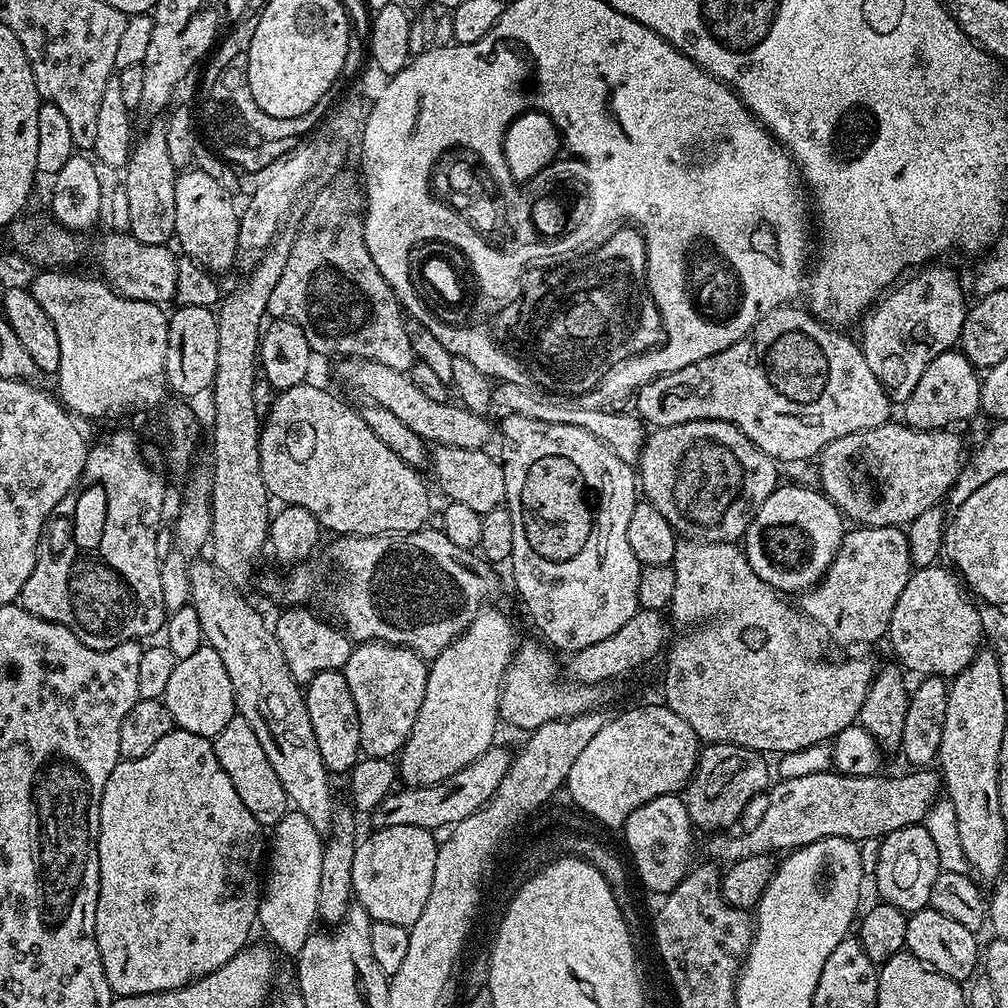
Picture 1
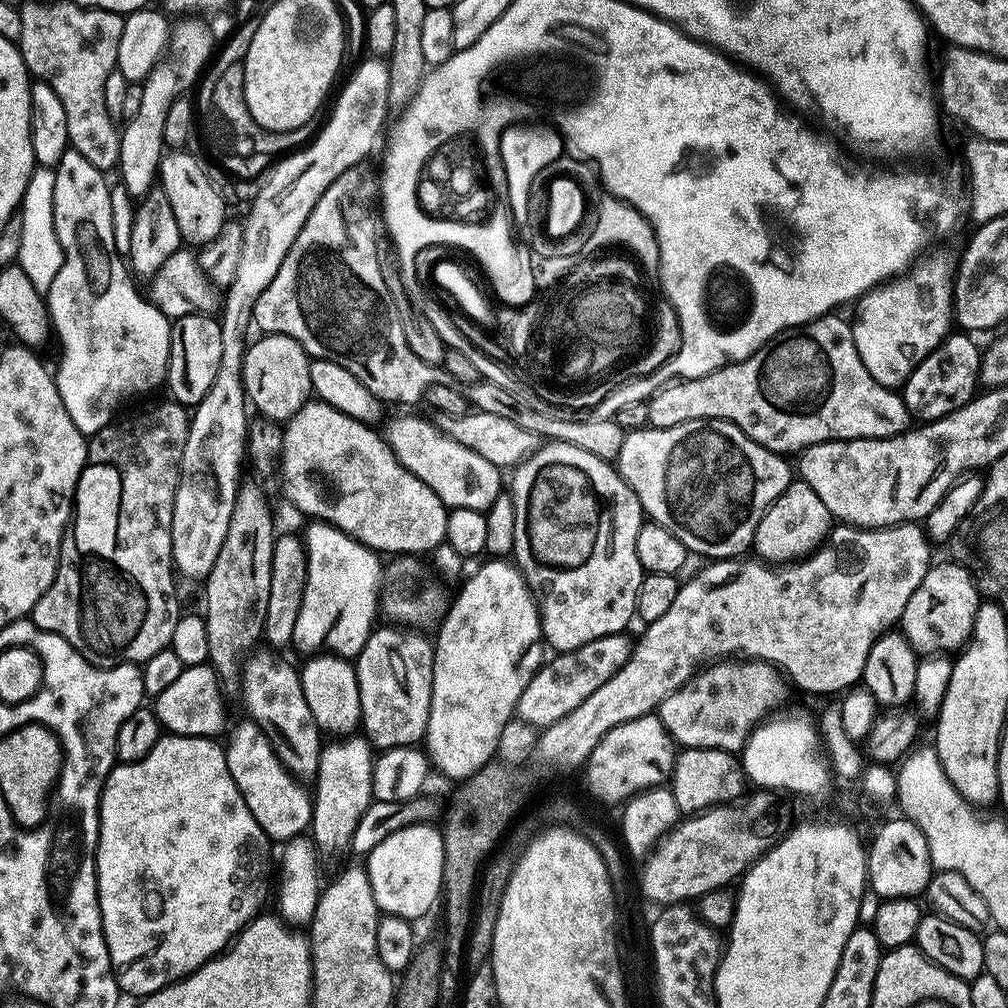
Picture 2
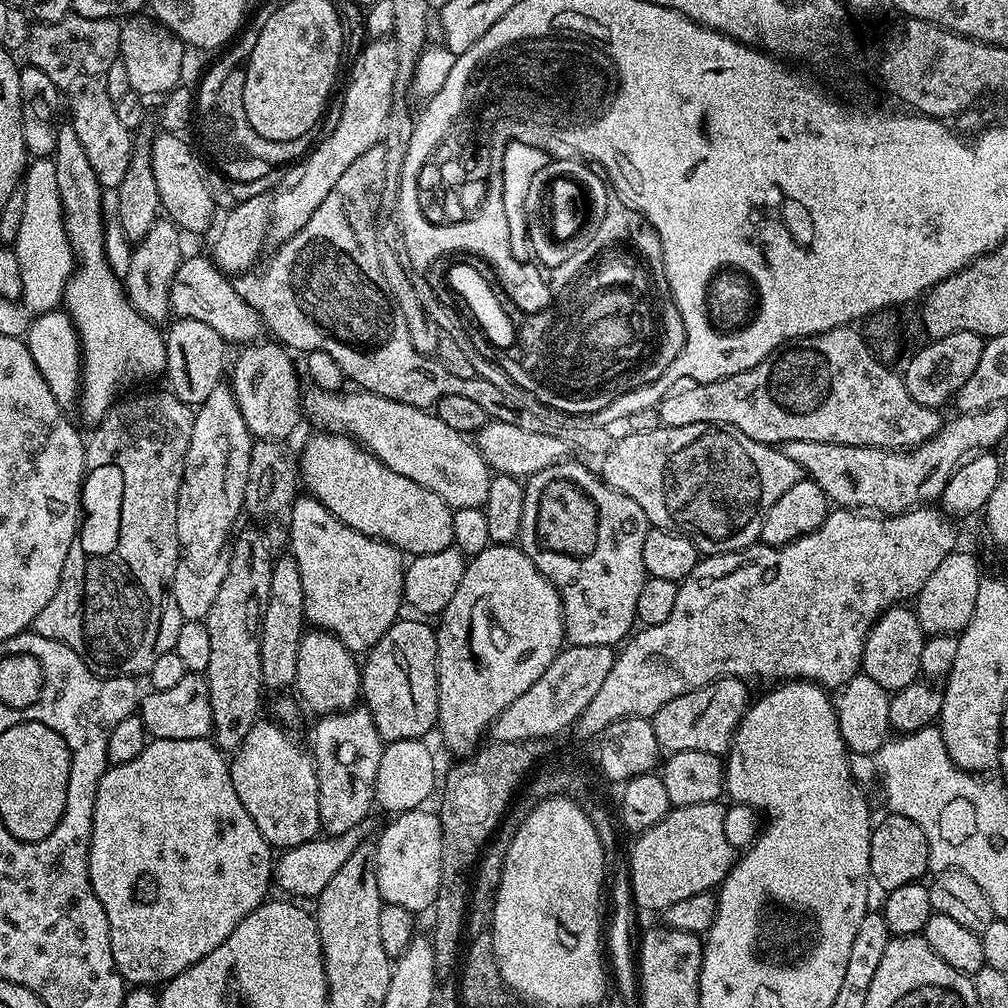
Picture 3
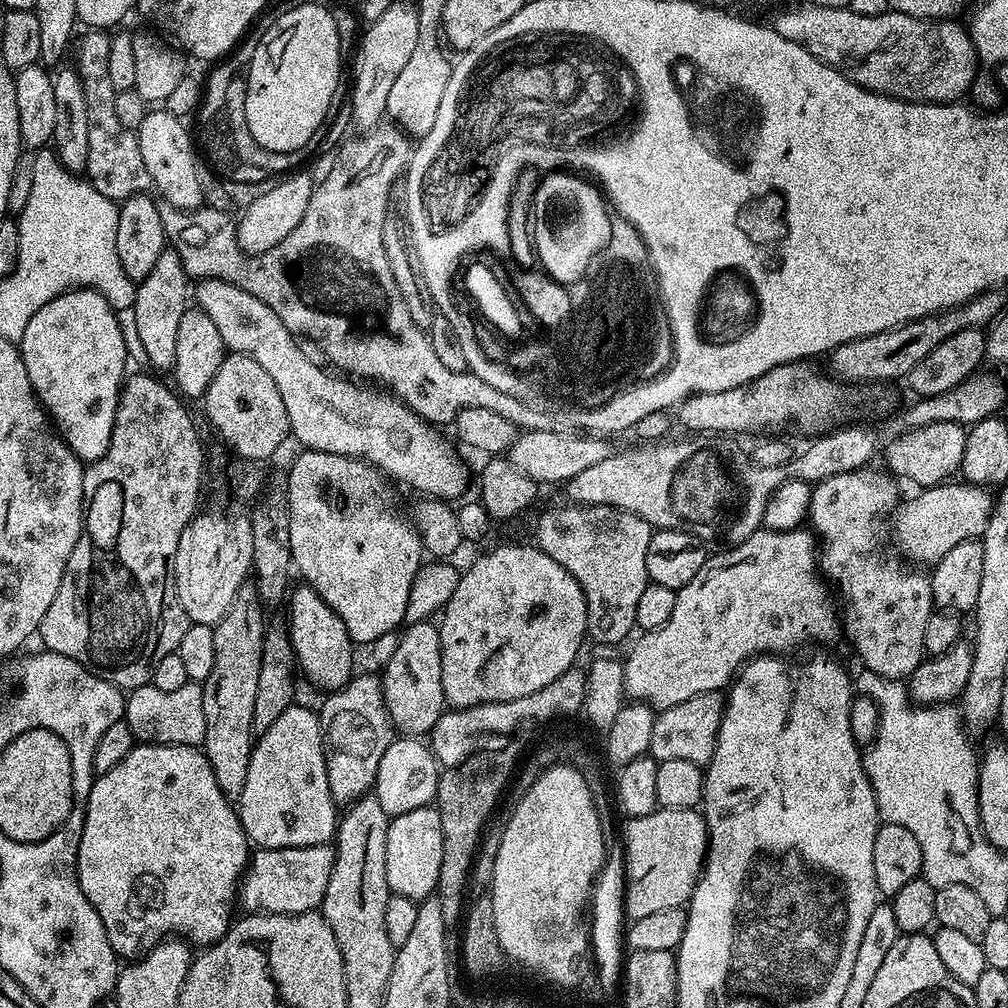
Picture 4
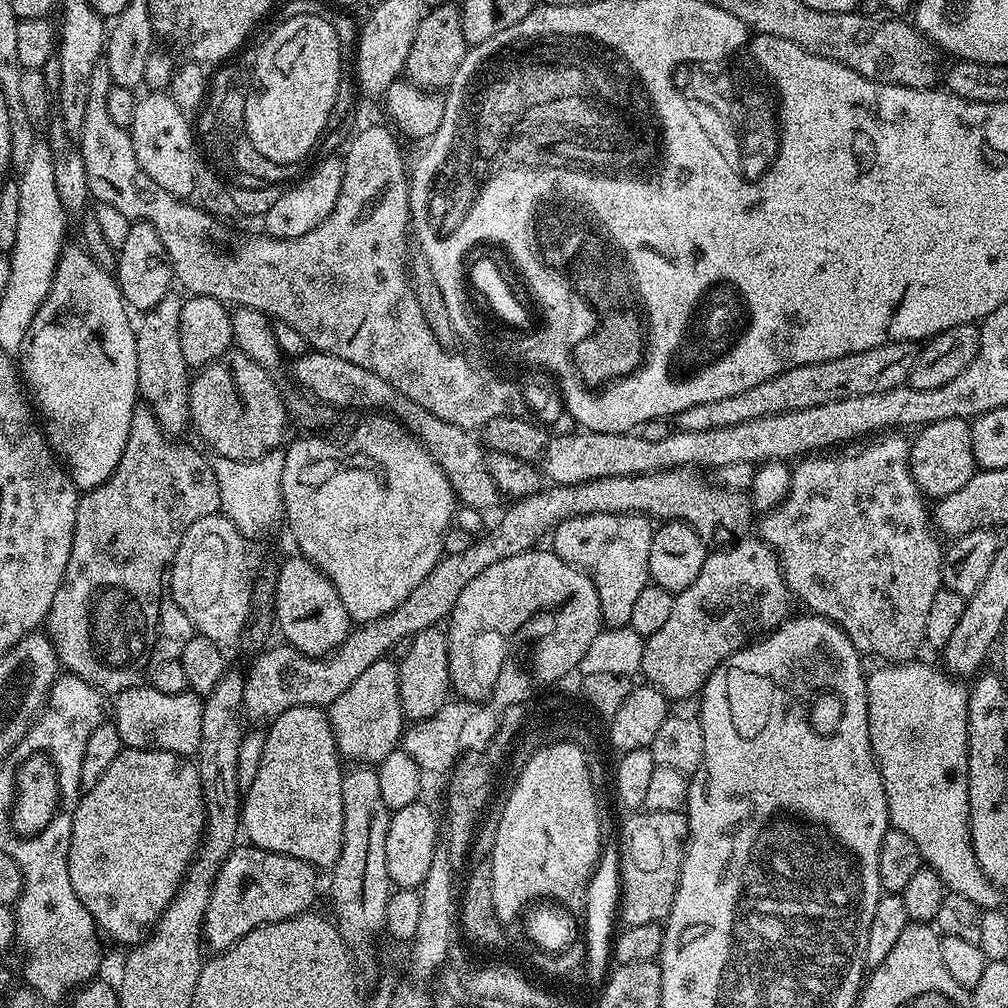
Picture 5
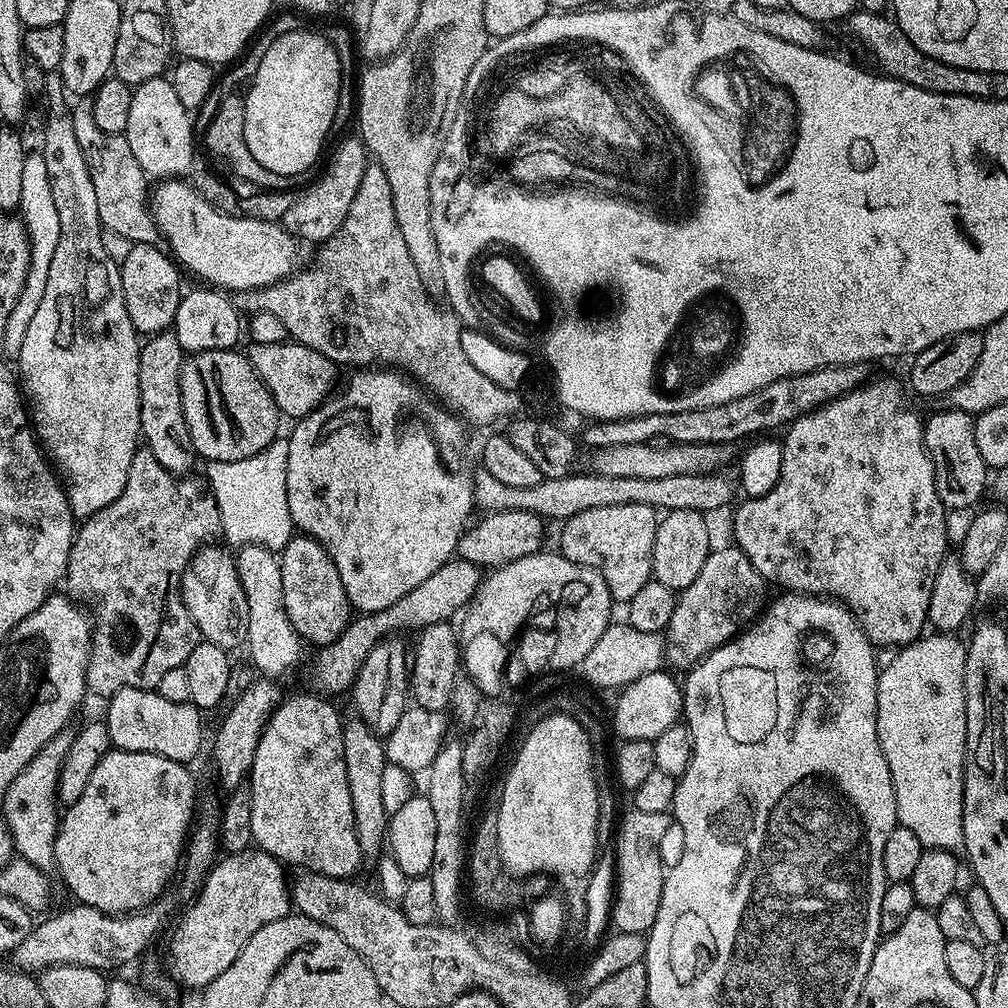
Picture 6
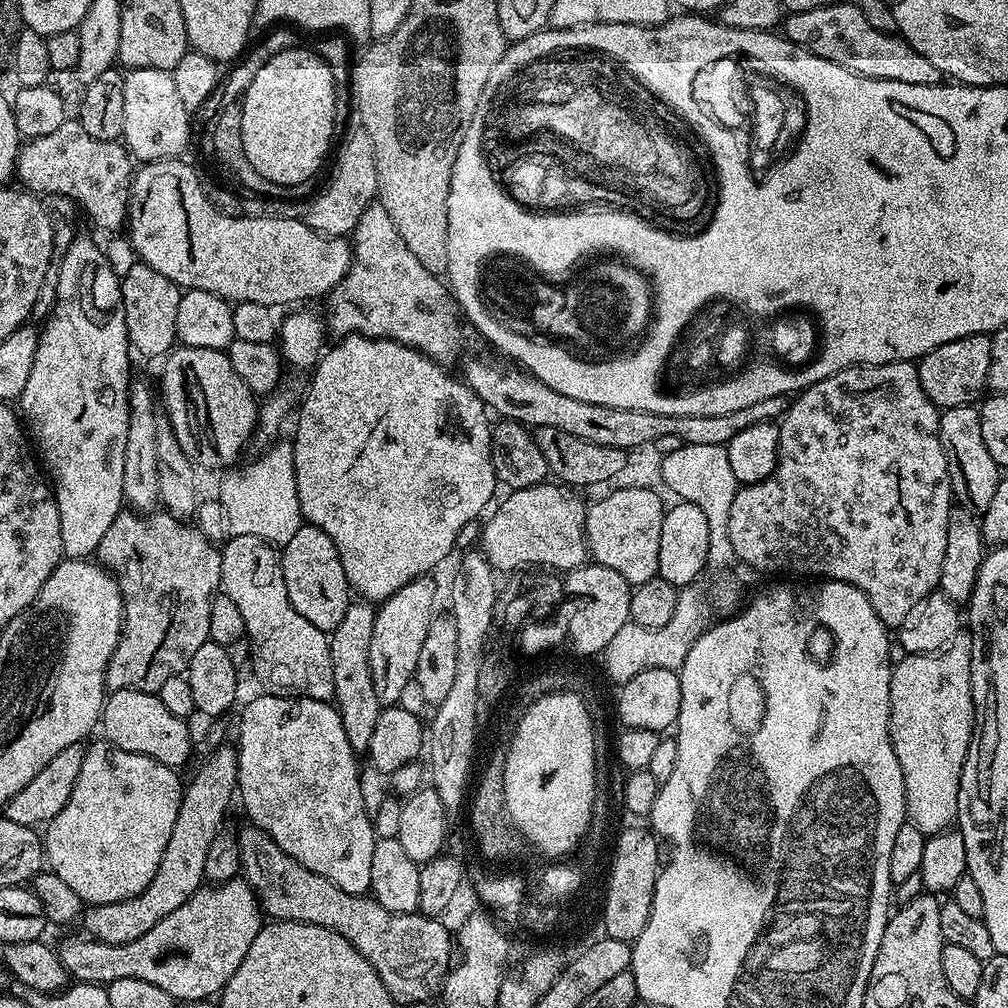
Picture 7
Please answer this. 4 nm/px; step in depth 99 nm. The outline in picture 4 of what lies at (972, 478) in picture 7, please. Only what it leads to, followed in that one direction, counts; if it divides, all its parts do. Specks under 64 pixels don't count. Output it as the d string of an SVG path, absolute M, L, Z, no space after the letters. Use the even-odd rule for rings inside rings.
M934 422L913 432L906 432L886 445L887 471L901 481L920 484L916 486L921 489L951 481L960 471L962 450L966 450L967 437L965 425L954 422Z

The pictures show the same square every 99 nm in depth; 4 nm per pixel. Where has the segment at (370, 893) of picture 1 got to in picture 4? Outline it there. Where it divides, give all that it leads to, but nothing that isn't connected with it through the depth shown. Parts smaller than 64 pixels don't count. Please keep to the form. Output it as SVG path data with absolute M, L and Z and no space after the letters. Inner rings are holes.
M429 806L391 817L386 834L386 882L389 893L417 902L429 899L436 891L441 869L442 823L437 809Z

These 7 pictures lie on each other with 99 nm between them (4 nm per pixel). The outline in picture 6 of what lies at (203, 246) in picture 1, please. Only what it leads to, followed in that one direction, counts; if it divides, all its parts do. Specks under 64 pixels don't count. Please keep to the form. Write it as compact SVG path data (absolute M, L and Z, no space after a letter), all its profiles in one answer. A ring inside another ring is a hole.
M159 76L150 82L142 82L132 89L130 98L130 119L126 121L124 137L130 142L130 151L138 158L144 175L157 181L184 178L194 167L192 160L193 117L178 102L171 79Z

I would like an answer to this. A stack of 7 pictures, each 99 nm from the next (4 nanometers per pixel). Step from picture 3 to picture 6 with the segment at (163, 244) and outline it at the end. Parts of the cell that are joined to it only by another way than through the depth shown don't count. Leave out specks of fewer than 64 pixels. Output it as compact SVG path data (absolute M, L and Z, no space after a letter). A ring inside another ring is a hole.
M169 330L167 332L158 332L149 335L147 339L143 341L140 350L140 369L138 370L138 394L140 395L140 435L142 437L143 443L146 447L152 451L154 458L158 458L158 462L162 462L162 466L166 471L172 473L173 476L180 478L192 468L192 463L197 463L198 457L196 451L194 450L194 442L190 438L190 426L186 426L186 414L182 414L182 390L180 389L180 375L182 374L182 366L186 359L186 353L183 346L178 342L175 331Z

